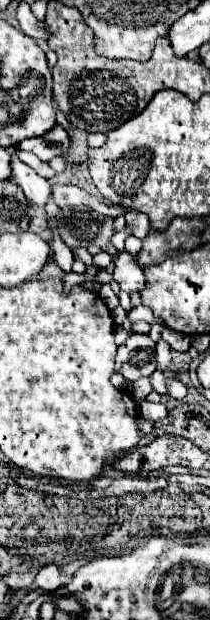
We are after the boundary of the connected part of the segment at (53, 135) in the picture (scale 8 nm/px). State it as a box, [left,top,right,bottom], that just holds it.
[19,124,69,162]

